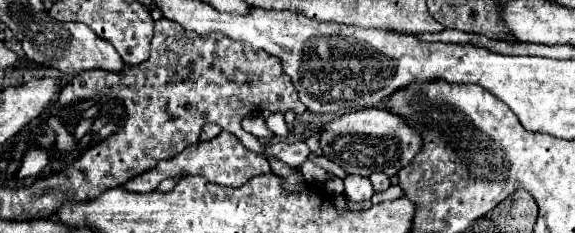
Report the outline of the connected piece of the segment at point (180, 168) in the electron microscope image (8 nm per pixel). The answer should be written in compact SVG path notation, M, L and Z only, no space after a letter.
M222 132L220 136L216 136L214 140L208 142L198 142L194 146L188 146L182 154L174 156L172 160L162 160L158 162L158 166L154 166L152 170L140 174L138 178L132 178L128 184L124 184L126 190L130 192L152 192L156 190L156 186L170 178L182 178L182 176L204 176L208 182L212 184L220 184L220 186L230 186L230 188L238 188L242 184L246 184L250 178L260 176L260 174L268 174L270 172L270 164L264 156L254 154L250 150L244 148L244 144L230 132Z

